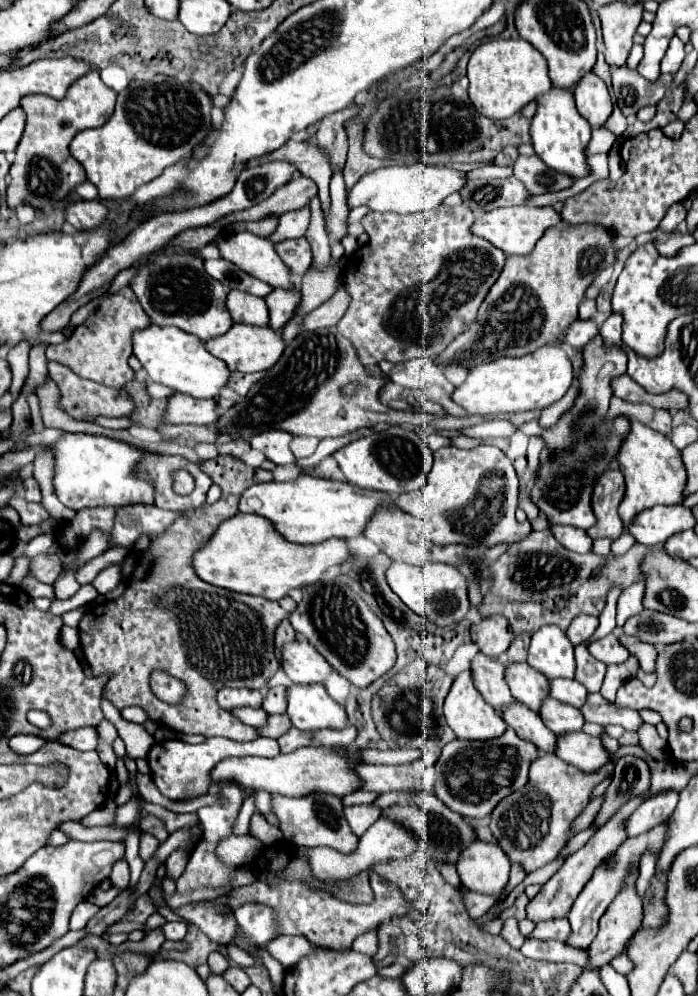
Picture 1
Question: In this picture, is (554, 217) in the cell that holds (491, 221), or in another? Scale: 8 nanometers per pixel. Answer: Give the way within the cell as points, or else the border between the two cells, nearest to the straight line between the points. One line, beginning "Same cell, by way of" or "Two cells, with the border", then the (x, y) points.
Same cell, by way of (506, 228)

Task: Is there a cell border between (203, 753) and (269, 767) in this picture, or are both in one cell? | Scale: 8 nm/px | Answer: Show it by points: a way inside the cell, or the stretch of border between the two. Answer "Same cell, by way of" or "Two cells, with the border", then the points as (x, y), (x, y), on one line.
Two cells, with the border (212, 788), (211, 783), (209, 783), (210, 772), (220, 762), (226, 760), (226, 758), (246, 756), (273, 758), (281, 753)

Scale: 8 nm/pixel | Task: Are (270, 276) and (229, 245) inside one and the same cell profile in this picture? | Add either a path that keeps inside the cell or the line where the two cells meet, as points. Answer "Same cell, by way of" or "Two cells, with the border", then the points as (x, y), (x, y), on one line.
Same cell, by way of (247, 261)

